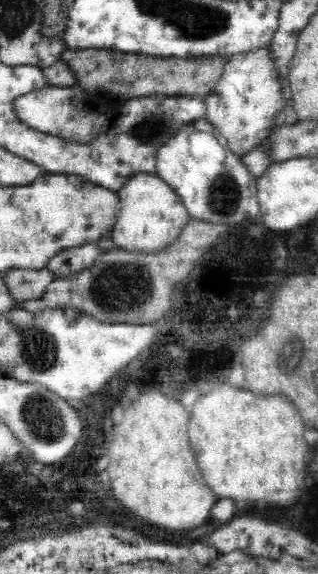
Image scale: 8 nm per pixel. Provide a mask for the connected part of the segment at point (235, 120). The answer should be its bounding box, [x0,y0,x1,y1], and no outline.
[204,43,293,156]

